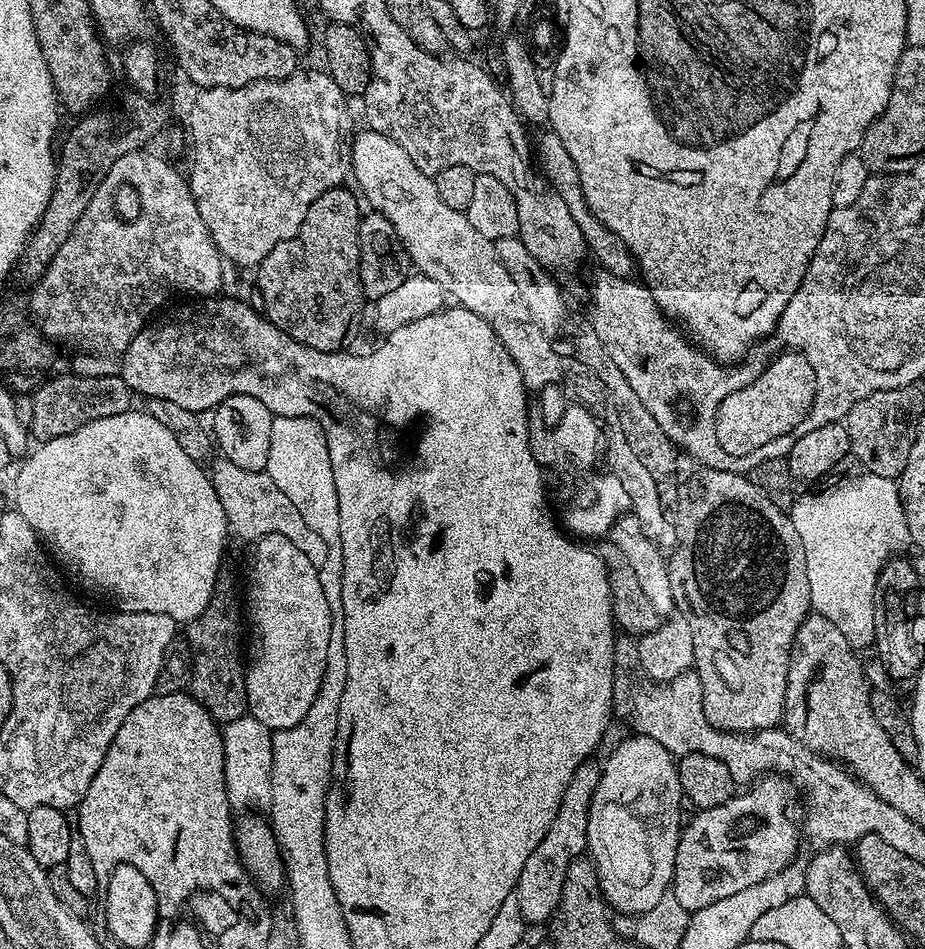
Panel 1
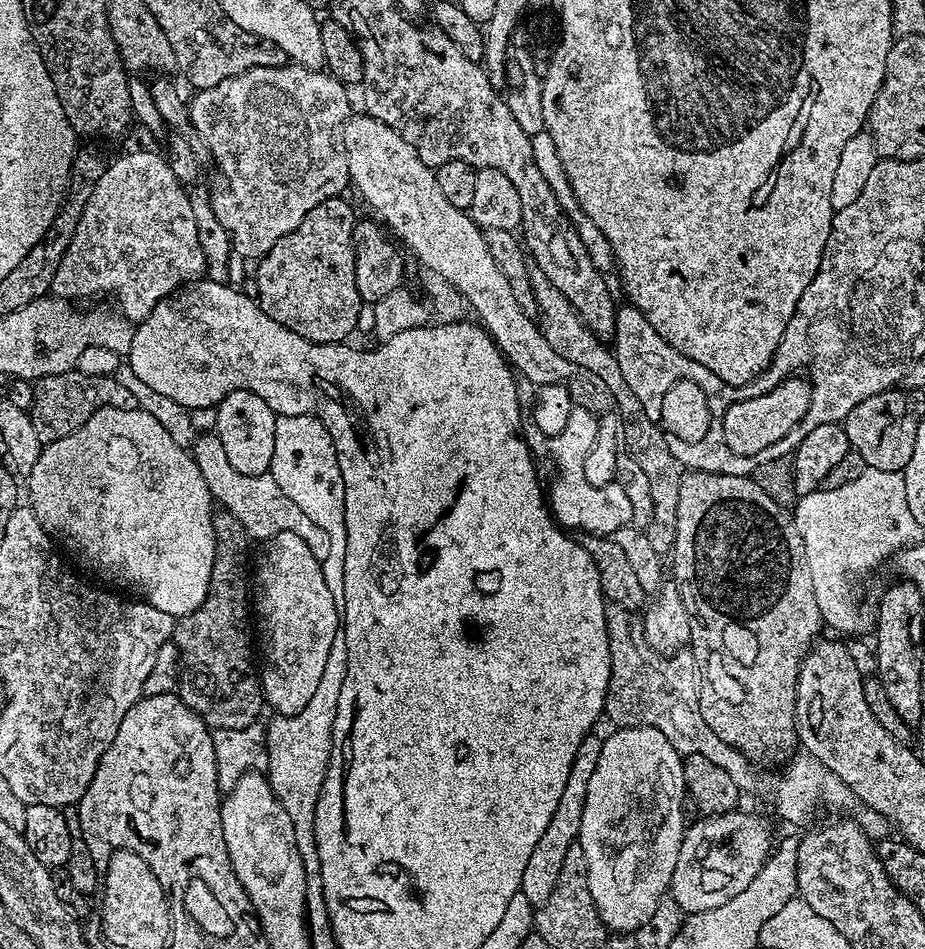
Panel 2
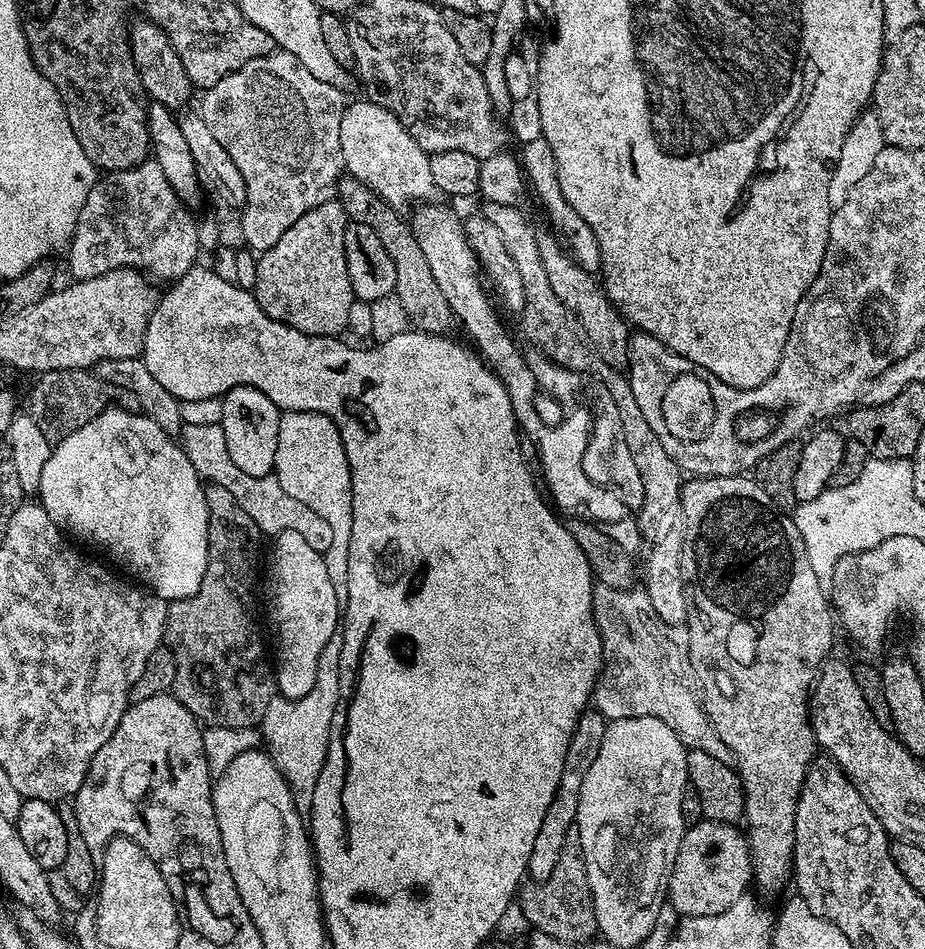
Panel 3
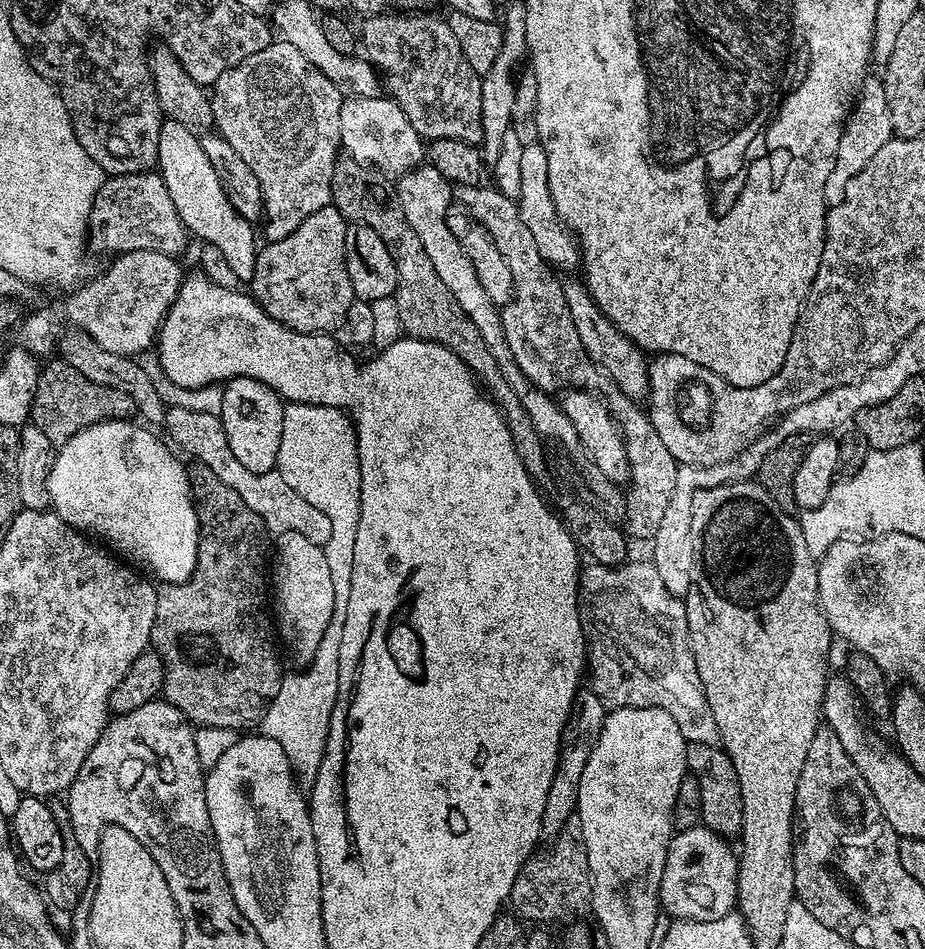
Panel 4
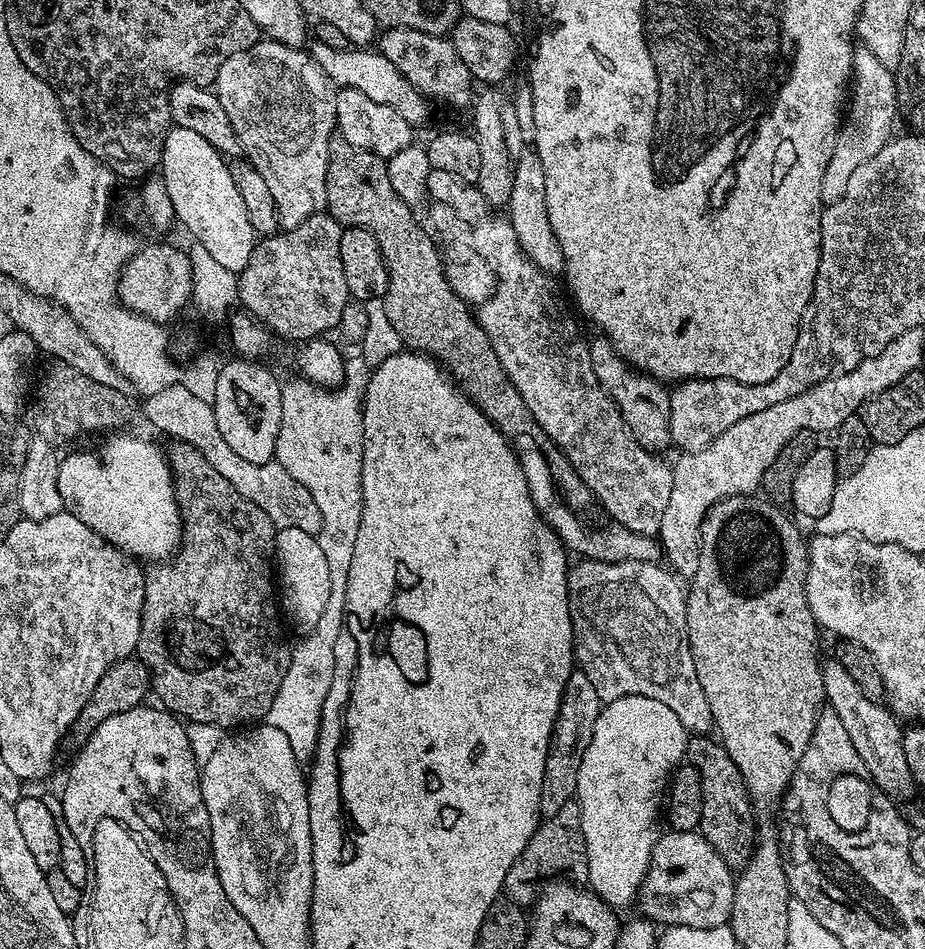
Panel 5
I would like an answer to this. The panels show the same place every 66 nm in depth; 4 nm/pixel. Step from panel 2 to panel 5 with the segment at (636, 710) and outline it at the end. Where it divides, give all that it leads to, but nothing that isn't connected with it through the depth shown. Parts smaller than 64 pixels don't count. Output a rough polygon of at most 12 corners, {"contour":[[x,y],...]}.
{"contour":[[650,560],[568,570],[574,660],[601,702],[708,703],[681,581]]}

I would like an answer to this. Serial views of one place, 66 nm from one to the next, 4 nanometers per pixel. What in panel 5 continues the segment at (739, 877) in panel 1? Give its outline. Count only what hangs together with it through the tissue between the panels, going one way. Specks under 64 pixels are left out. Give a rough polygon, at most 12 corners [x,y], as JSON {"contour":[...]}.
{"contour":[[665,831],[640,888],[660,926],[725,926],[733,869],[699,831]]}

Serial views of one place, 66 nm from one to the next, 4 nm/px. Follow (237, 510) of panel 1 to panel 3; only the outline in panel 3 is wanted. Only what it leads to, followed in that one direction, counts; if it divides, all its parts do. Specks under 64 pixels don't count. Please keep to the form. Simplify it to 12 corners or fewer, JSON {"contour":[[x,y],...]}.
{"contour":[[219,424],[178,436],[201,481],[234,494],[265,537],[295,534],[324,553],[330,526],[282,490],[242,474]]}

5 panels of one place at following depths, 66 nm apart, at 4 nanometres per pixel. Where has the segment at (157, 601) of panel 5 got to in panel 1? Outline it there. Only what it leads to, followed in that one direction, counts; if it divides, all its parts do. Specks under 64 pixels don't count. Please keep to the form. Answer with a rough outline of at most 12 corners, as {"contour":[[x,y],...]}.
{"contour":[[216,577],[187,621],[190,694],[221,725],[248,712],[242,596]]}

